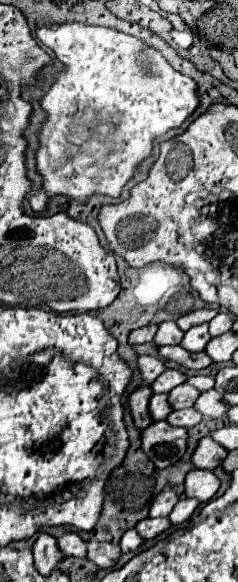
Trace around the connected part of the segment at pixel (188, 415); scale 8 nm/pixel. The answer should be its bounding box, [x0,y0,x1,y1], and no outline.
[165,408,203,428]

